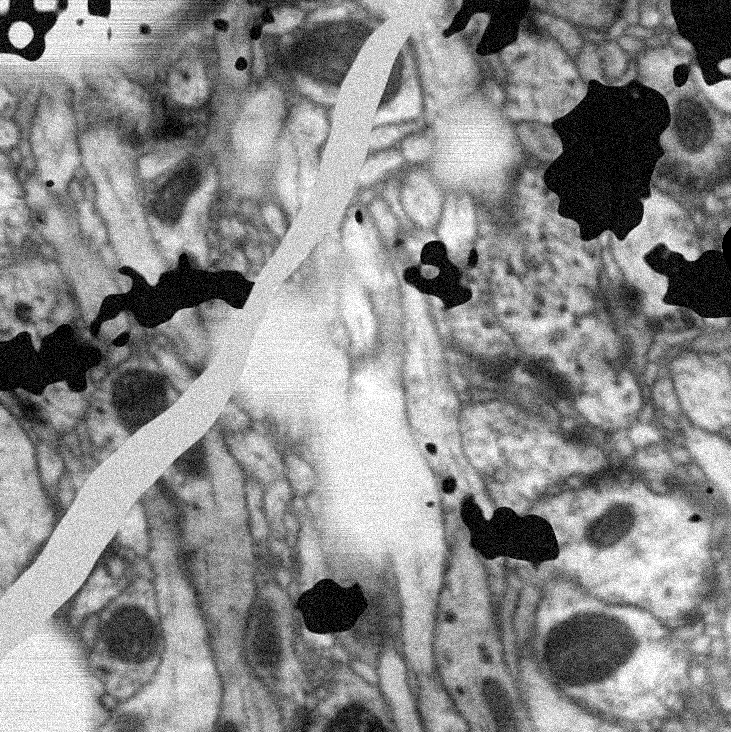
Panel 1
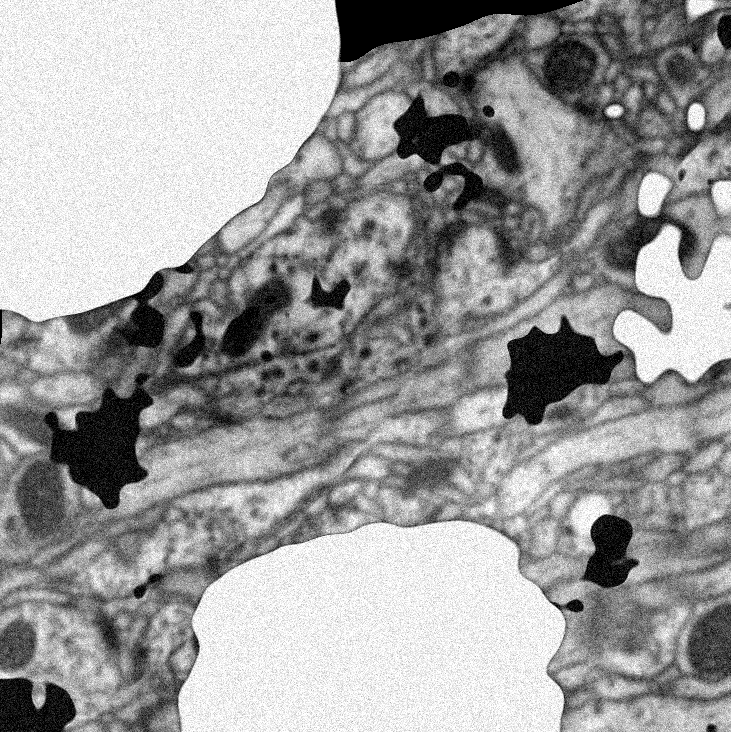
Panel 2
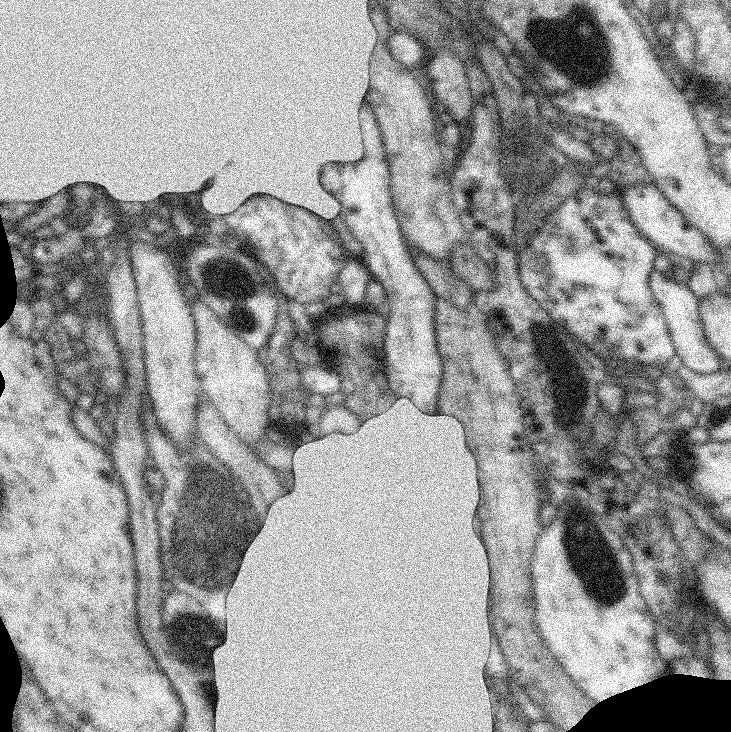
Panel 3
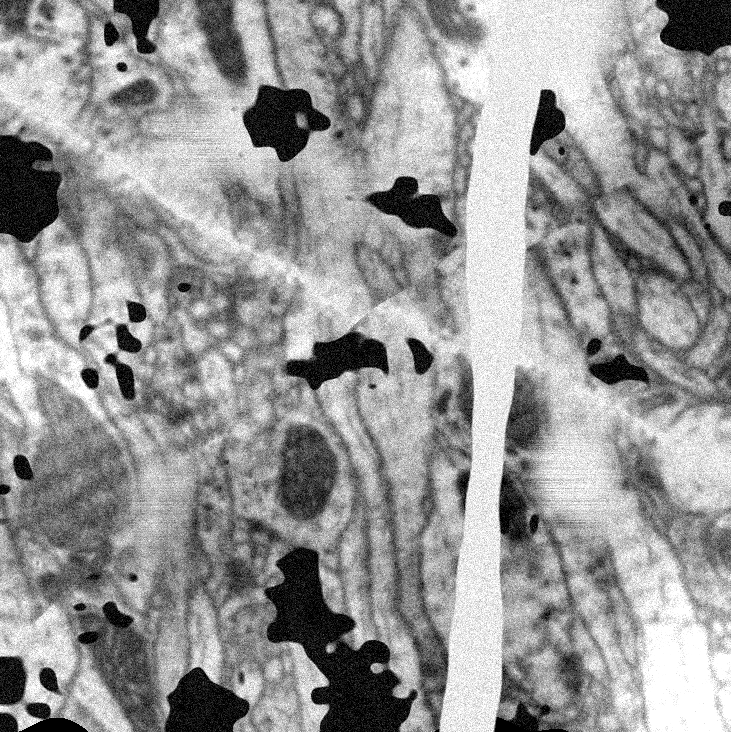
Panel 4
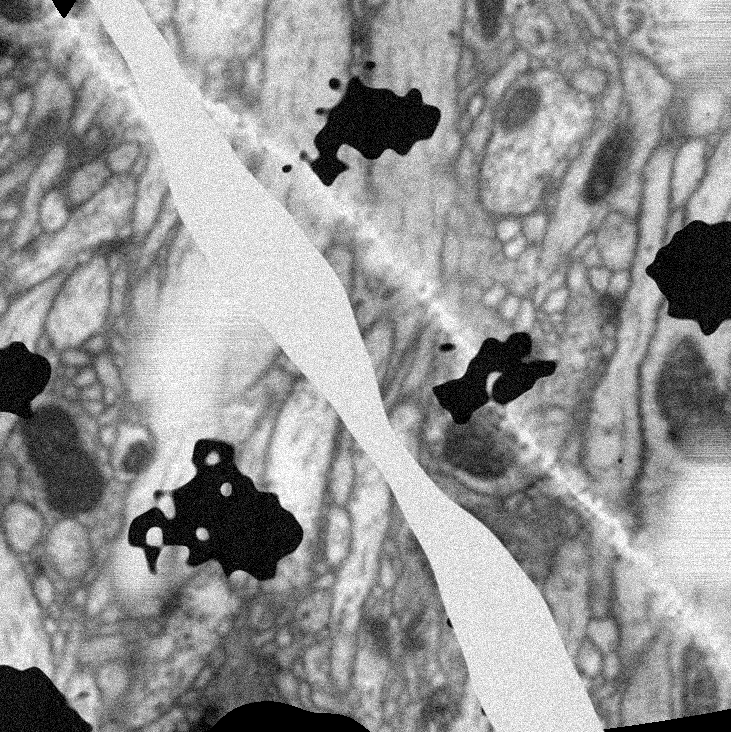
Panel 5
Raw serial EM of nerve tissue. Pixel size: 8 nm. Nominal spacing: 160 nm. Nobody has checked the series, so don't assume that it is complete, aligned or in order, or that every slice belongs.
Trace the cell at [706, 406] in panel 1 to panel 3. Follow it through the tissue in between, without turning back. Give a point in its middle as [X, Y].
[730, 329]

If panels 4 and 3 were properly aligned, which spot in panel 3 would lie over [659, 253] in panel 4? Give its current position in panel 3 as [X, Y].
[711, 262]

